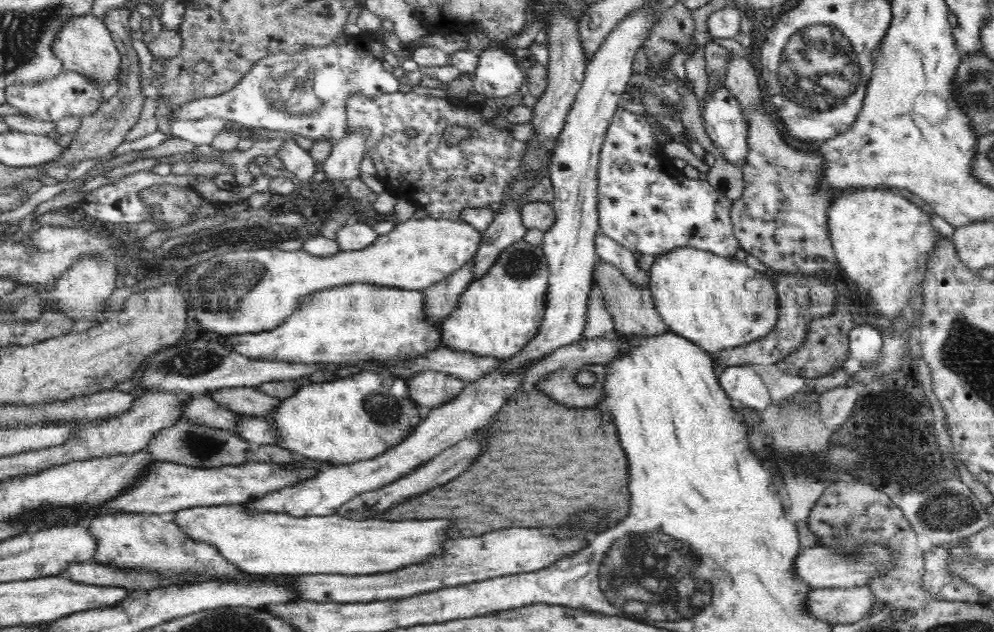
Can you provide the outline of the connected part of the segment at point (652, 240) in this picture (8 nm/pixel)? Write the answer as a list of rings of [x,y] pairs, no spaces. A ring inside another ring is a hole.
[[[621,106],[616,109],[608,126],[607,136],[600,149],[598,174],[599,230],[631,251],[654,256],[671,252],[672,249],[692,248],[734,258],[742,249],[734,235],[729,211],[731,200],[714,190],[708,181],[686,178],[683,170],[675,167],[663,152],[663,146],[656,139],[651,119],[627,111]]]

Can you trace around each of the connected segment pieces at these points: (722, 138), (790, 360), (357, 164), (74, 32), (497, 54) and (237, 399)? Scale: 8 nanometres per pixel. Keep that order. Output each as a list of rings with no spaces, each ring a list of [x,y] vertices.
[[[724,85],[708,94],[708,98],[704,100],[704,108],[701,109],[706,134],[716,145],[716,151],[721,152],[726,162],[736,167],[742,166],[745,155],[748,154],[748,123],[744,120],[740,107],[732,92]]]
[[[844,312],[830,314],[828,318],[812,321],[811,326],[806,329],[806,341],[791,355],[775,362],[775,365],[782,372],[800,374],[806,378],[825,376],[835,370],[842,369],[843,364],[850,356],[848,333],[856,325],[868,322],[867,318],[858,318],[856,315],[850,316],[850,314],[844,314]]]
[[[348,130],[332,147],[328,158],[324,160],[324,173],[329,185],[340,184],[348,179],[361,176],[361,164],[367,158],[364,148],[364,133],[350,133]]]
[[[92,13],[72,17],[71,21],[60,30],[59,37],[52,45],[52,51],[62,61],[64,70],[88,77],[88,80],[94,81],[101,88],[107,86],[113,78],[120,76],[122,60],[120,52],[108,28]]]
[[[500,47],[479,52],[473,92],[490,98],[516,94],[524,82],[524,70],[512,51]]]
[[[232,387],[208,394],[214,401],[240,415],[266,417],[281,399],[268,396],[255,387]]]

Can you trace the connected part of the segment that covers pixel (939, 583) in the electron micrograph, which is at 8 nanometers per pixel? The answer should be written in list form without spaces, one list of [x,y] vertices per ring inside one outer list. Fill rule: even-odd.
[[[934,547],[923,550],[923,566],[925,569],[922,585],[928,593],[936,595],[940,589],[953,579],[946,569],[946,562],[950,558],[948,549]]]

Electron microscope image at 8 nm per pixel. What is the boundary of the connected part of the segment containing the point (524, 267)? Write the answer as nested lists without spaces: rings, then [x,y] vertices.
[[[524,239],[515,242],[501,250],[491,269],[482,278],[474,279],[459,296],[456,310],[441,322],[441,346],[461,353],[472,353],[478,357],[502,359],[518,354],[540,330],[546,311],[548,289],[549,268],[543,248]]]

